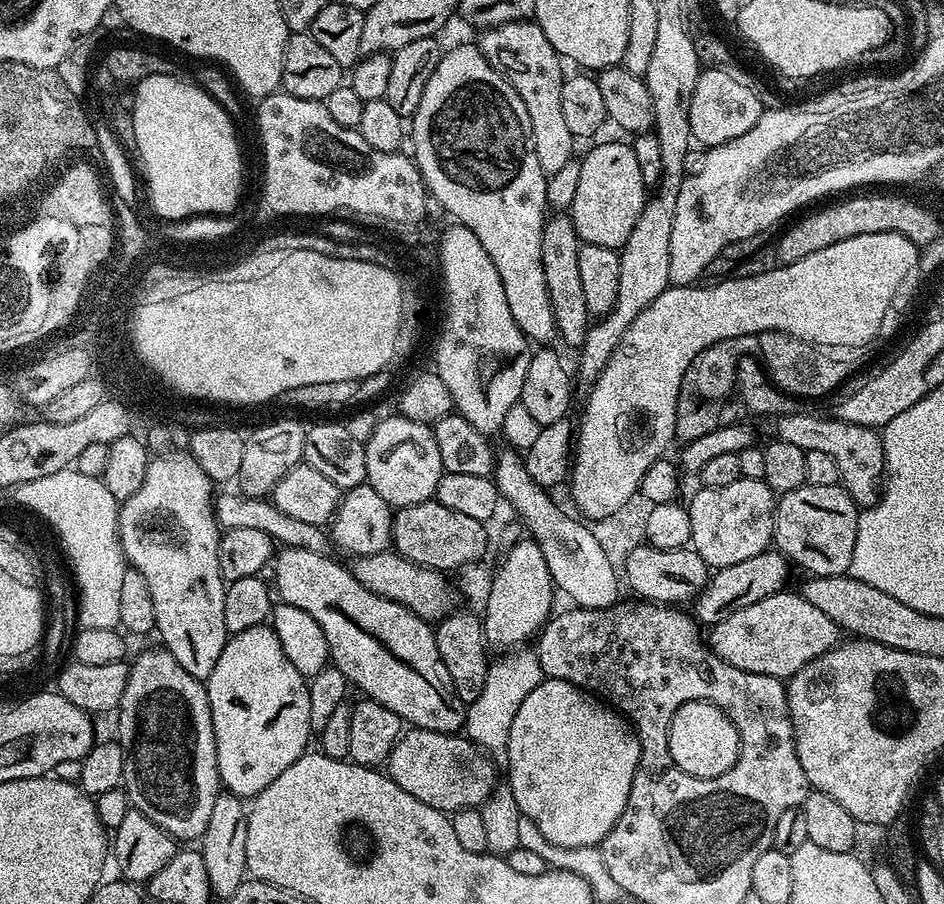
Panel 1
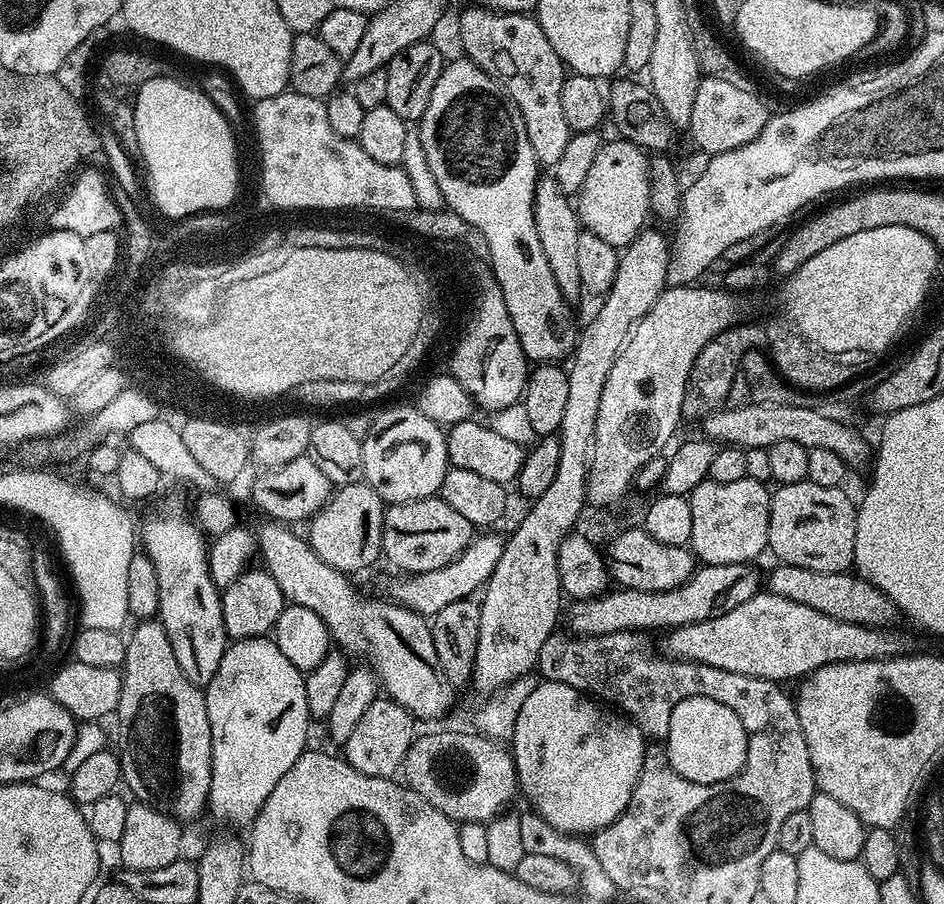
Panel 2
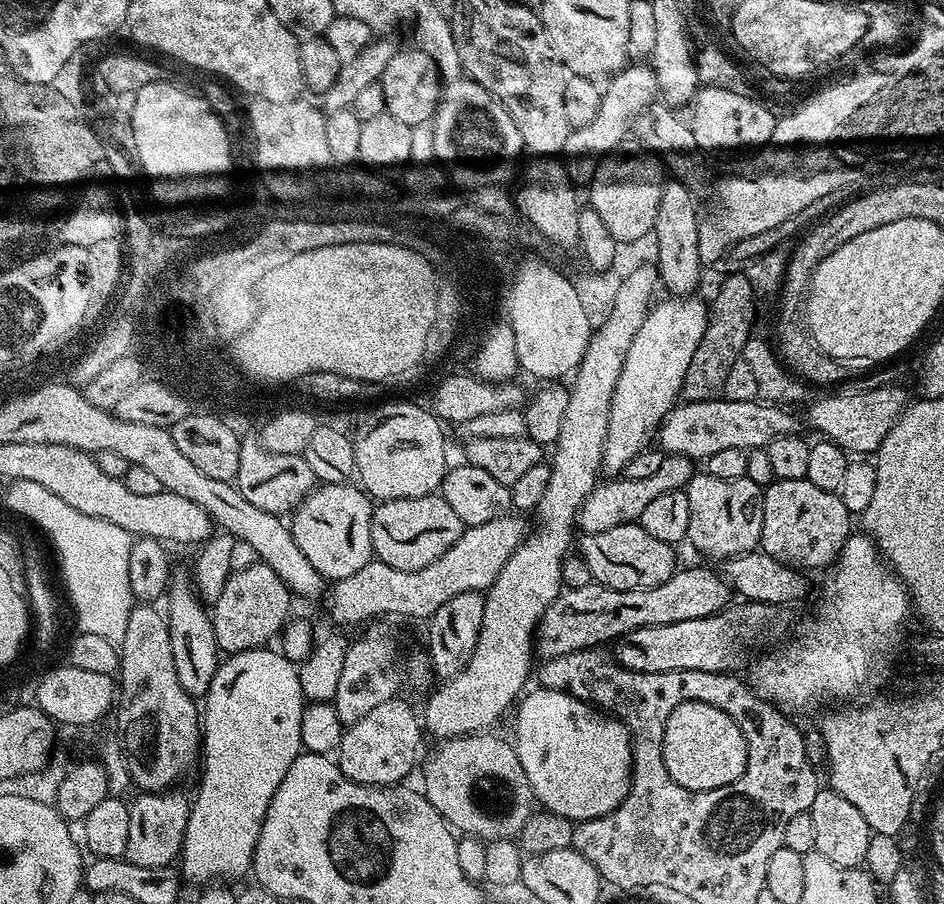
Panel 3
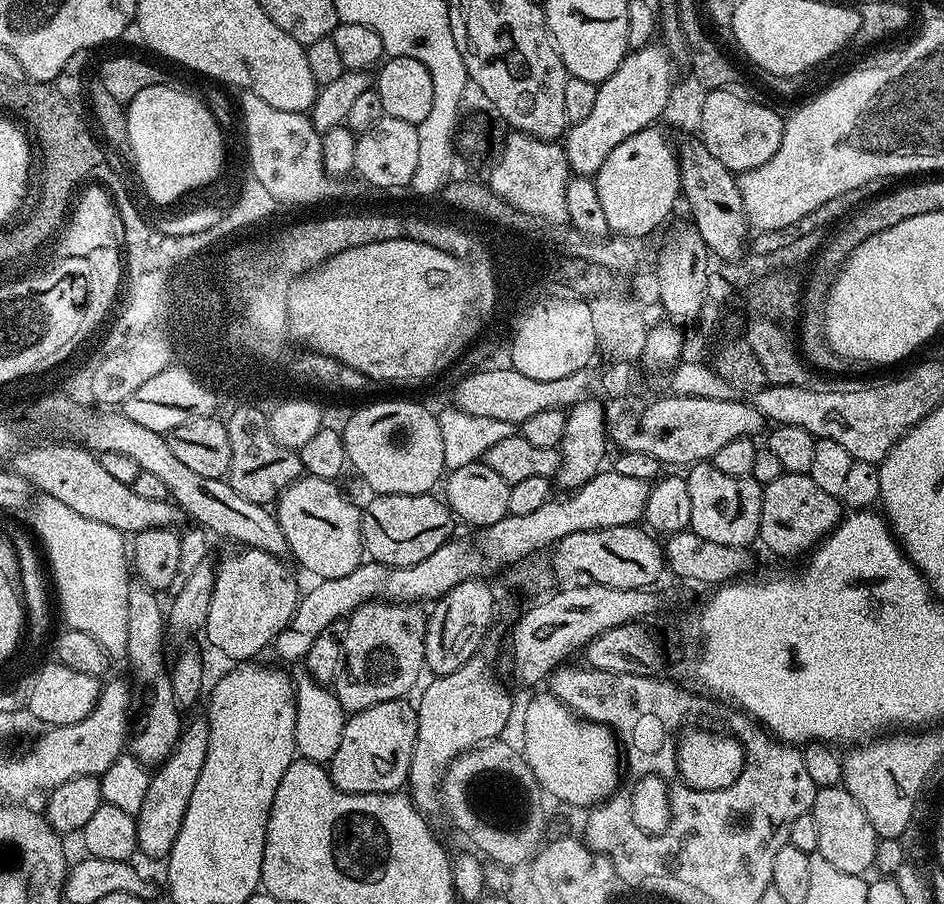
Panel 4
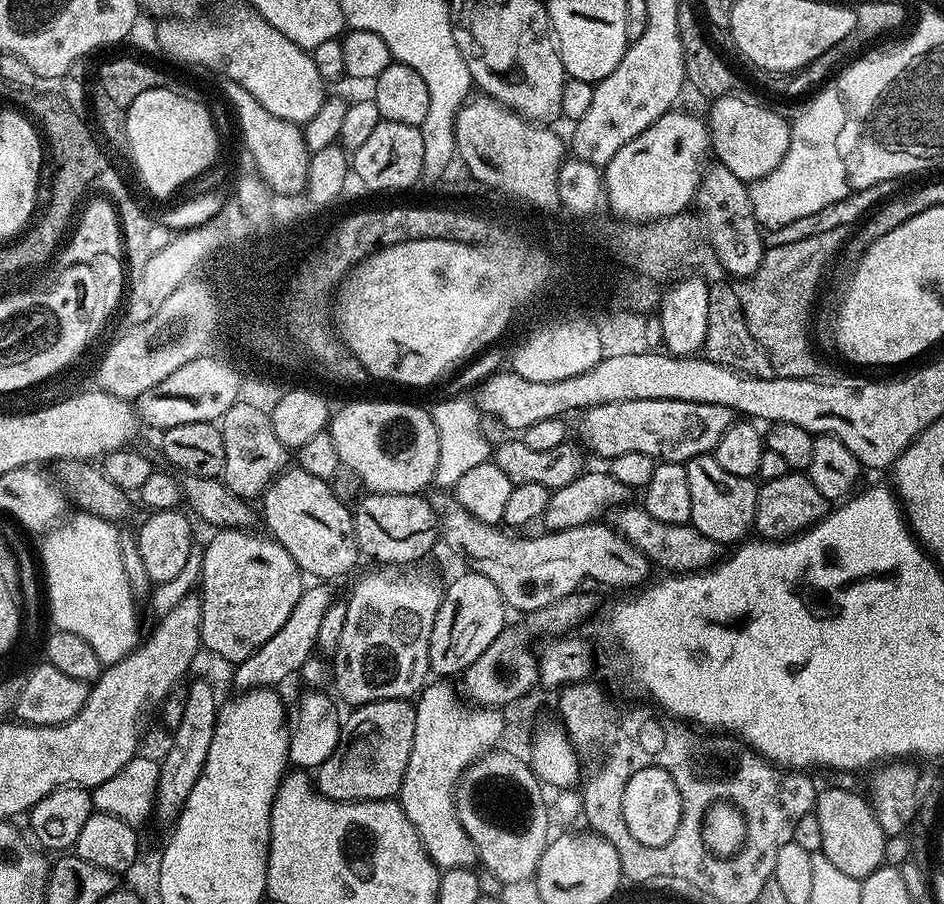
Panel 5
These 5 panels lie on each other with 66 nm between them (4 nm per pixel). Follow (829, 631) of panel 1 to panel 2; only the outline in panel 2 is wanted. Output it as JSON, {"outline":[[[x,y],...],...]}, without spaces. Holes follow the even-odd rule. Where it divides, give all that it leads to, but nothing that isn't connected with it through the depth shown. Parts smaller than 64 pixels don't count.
{"outline":[[[761,590],[756,593],[754,598],[749,598],[746,602],[742,602],[742,606],[737,606],[734,610],[729,610],[726,614],[718,614],[718,618],[710,618],[706,622],[694,622],[693,624],[683,624],[680,628],[671,629],[667,633],[668,636],[664,640],[663,655],[671,656],[673,660],[693,660],[699,664],[706,666],[714,666],[718,670],[730,670],[734,674],[746,674],[750,678],[766,678],[777,682],[785,682],[784,680],[799,681],[805,676],[809,676],[814,670],[818,670],[827,664],[837,664],[843,660],[886,660],[888,656],[884,653],[884,636],[885,628],[867,628],[861,624],[851,624],[850,622],[842,622],[838,618],[830,618],[826,614],[822,614],[818,610],[810,610],[810,606],[802,606],[802,602],[790,602],[790,598],[782,598],[778,594]]]}

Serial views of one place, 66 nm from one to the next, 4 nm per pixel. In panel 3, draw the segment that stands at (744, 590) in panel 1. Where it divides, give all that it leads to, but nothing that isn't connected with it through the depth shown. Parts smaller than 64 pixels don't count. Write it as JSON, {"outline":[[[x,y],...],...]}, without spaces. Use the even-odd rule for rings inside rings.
{"outline":[[[681,567],[662,586],[646,586],[634,590],[614,590],[595,582],[577,588],[564,588],[542,614],[536,627],[534,652],[541,661],[558,658],[574,650],[598,648],[615,642],[628,632],[646,626],[666,626],[674,622],[690,622],[690,618],[706,618],[729,607],[733,589],[719,571],[712,568]]]}

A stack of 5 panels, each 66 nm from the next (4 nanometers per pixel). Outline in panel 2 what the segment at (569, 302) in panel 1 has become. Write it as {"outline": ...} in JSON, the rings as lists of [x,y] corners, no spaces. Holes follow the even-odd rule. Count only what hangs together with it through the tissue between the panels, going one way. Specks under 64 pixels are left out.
{"outline":[[[544,174],[536,181],[536,197],[532,209],[534,222],[538,226],[538,242],[542,242],[542,250],[546,254],[546,262],[550,262],[550,274],[554,274],[558,290],[562,290],[565,300],[579,301],[584,287],[582,274],[578,274],[578,238],[582,225],[580,217],[576,215],[575,203],[569,193],[558,186],[555,175]]]}

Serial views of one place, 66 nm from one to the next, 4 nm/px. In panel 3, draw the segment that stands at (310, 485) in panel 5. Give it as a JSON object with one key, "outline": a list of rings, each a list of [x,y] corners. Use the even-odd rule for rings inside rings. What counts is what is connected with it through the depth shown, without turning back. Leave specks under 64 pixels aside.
{"outline":[[[321,483],[291,513],[290,527],[294,542],[298,542],[298,550],[306,554],[310,566],[314,566],[314,570],[318,570],[325,581],[335,582],[350,578],[350,574],[362,570],[362,566],[373,559],[370,538],[373,507],[368,493],[355,483]]]}

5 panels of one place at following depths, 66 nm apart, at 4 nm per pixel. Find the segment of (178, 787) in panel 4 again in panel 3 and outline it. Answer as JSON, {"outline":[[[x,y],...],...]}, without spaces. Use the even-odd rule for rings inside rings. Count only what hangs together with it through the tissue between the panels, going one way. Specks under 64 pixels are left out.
{"outline":[[[180,790],[140,792],[137,800],[128,804],[130,830],[126,834],[123,859],[134,862],[134,866],[169,866],[184,851],[190,800],[176,791]]]}

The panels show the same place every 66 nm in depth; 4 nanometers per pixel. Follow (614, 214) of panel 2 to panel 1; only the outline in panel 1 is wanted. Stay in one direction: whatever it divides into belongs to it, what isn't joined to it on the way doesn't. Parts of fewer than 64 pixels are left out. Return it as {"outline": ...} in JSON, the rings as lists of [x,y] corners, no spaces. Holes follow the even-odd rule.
{"outline":[[[608,140],[594,145],[580,160],[578,191],[570,209],[578,238],[585,244],[623,248],[630,230],[634,230],[634,222],[638,222],[638,214],[642,214],[645,199],[646,186],[631,143]]]}

